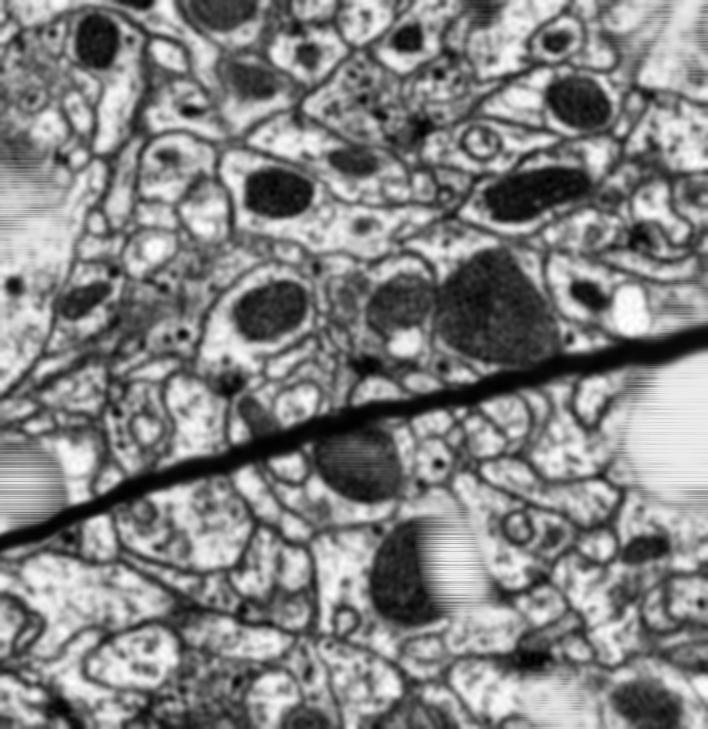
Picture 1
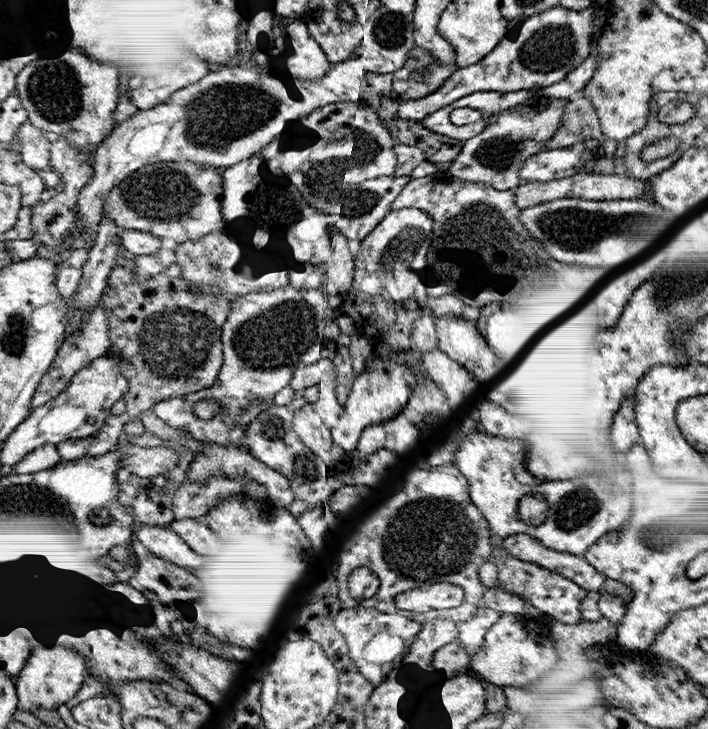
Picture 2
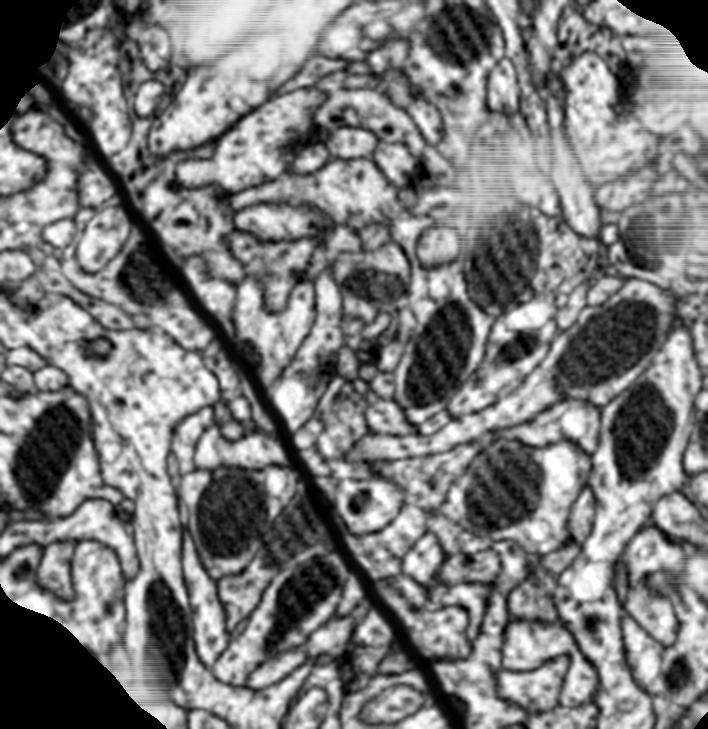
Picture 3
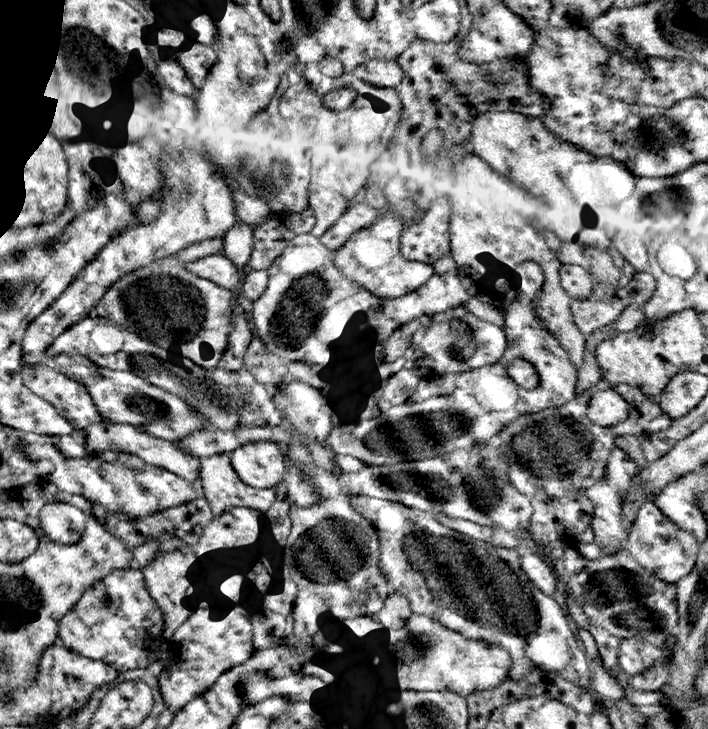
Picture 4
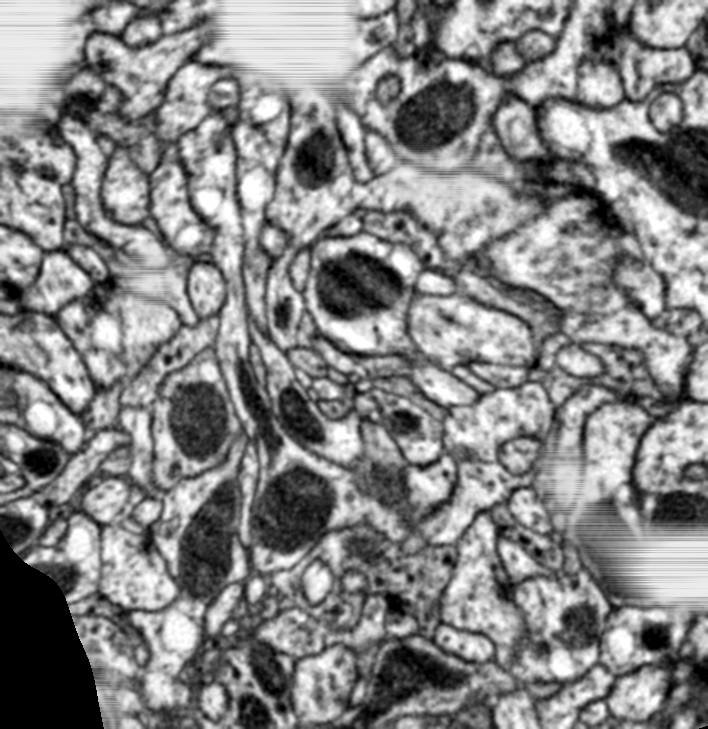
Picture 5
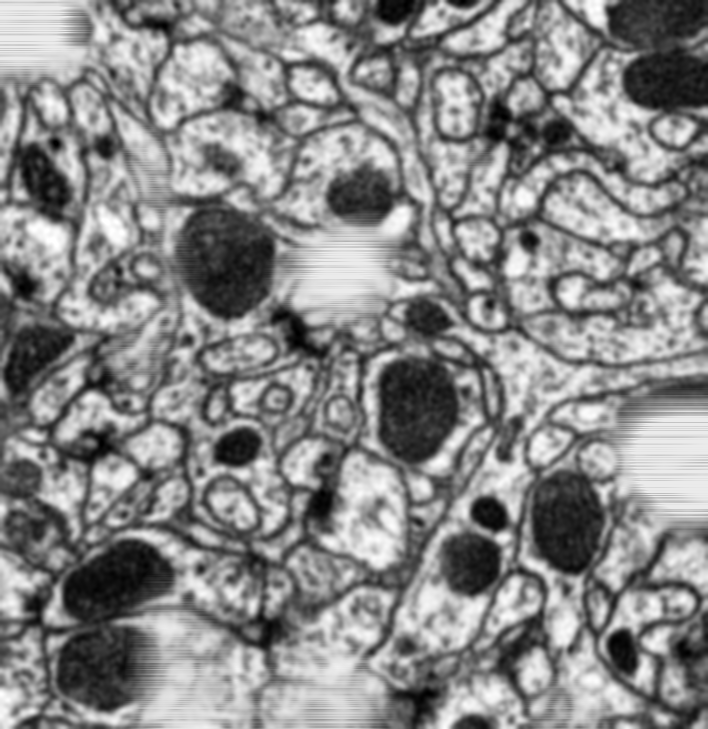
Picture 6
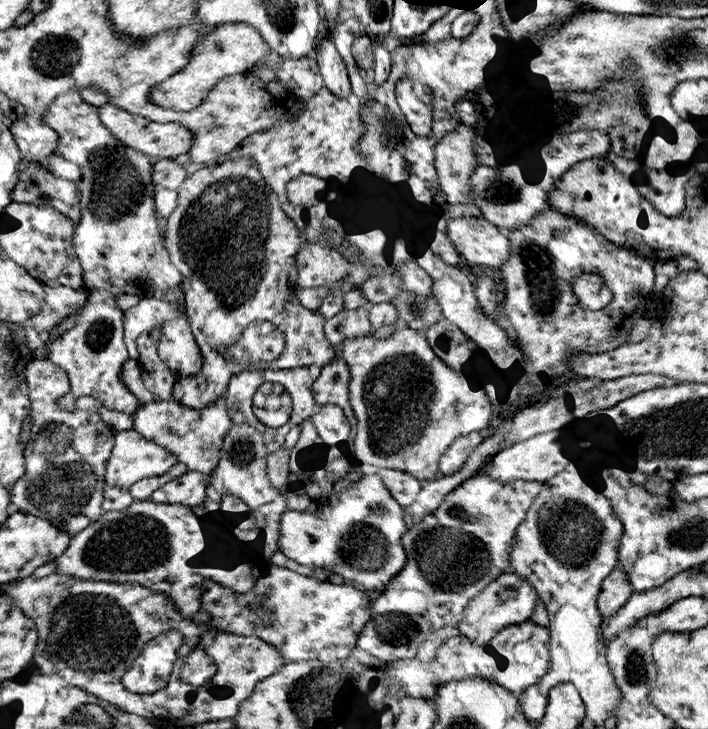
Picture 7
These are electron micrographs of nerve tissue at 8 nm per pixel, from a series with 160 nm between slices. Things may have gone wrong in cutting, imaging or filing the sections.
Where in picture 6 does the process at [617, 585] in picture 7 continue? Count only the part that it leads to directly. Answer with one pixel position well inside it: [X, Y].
[599, 607]

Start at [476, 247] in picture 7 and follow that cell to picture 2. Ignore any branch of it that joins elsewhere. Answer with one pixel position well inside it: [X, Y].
[390, 277]

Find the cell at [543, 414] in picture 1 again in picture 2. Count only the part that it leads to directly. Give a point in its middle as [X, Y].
[467, 343]

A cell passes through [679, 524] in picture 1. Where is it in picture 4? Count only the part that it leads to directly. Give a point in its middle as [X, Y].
[103, 84]

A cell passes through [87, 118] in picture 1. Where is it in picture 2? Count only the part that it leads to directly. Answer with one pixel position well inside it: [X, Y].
[35, 153]

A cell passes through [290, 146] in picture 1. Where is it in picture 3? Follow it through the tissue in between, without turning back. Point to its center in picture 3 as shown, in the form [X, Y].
[507, 492]

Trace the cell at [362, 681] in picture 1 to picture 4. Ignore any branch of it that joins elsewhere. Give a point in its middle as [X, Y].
[387, 74]

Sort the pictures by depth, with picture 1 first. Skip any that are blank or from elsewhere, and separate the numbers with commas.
1, 2, 3, 4, 5, 6, 7

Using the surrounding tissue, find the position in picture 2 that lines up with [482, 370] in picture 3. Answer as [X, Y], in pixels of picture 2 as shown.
[266, 290]

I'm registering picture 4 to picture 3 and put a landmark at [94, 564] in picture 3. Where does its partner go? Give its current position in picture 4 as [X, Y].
[41, 170]

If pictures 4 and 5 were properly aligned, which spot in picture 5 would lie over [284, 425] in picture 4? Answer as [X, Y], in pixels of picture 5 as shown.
[260, 311]

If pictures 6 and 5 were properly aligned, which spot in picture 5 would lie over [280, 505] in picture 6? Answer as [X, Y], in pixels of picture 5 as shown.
[515, 402]

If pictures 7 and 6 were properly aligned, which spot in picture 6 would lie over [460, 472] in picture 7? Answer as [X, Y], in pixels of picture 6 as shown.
[475, 466]

